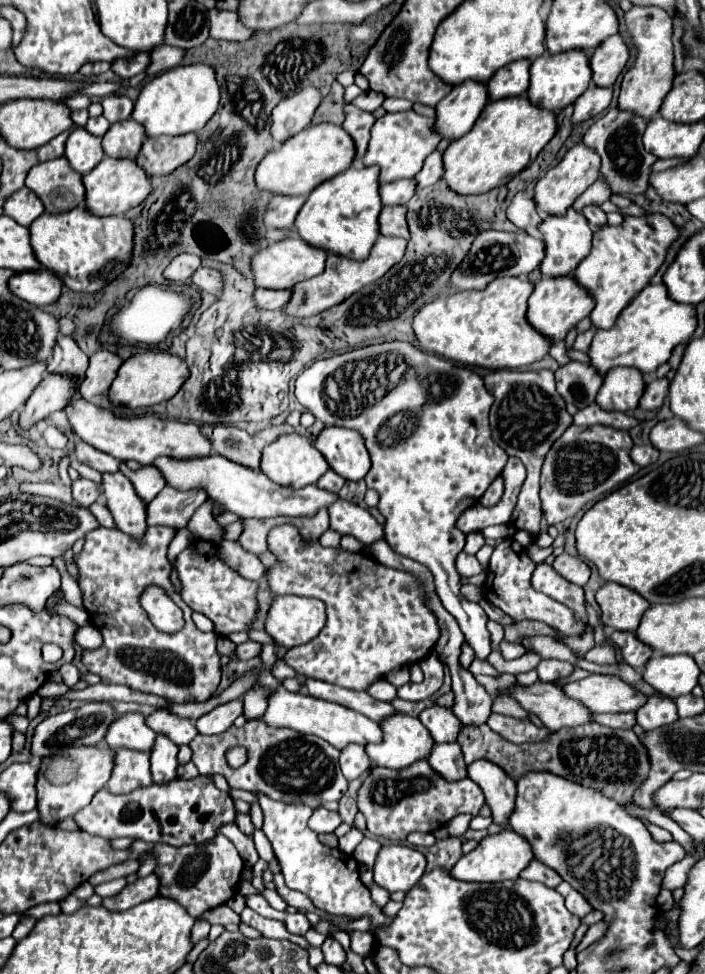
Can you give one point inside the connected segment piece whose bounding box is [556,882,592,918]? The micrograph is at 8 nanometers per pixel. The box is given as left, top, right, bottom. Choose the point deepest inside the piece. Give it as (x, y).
(575, 903)

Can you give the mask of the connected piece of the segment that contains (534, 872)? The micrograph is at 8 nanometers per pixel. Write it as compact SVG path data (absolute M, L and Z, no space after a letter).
M532 860L532 862L524 868L524 872L520 872L520 878L524 878L524 880L534 880L534 882L542 882L542 884L546 884L548 888L556 888L556 886L562 882L562 878L558 876L556 870L544 866L542 862L536 862L536 860Z

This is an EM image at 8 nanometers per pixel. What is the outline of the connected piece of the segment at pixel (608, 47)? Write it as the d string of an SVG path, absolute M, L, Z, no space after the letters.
M610 36L608 40L604 40L604 44L600 44L594 50L590 58L592 82L600 88L614 86L626 62L628 62L628 46L622 42L620 36Z

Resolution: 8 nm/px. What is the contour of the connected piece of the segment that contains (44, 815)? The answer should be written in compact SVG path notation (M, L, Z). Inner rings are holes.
M88 746L88 748L66 748L62 754L54 754L48 758L42 760L38 778L37 778L37 810L40 814L40 822L44 825L54 826L59 820L65 818L72 818L80 808L88 806L92 796L102 788L106 786L108 778L110 778L110 772L112 772L112 750L106 748L96 748L96 746ZM52 758L66 758L70 762L76 764L76 774L74 774L74 780L72 782L66 782L66 784L56 784L52 782L46 772L48 772L48 766L52 762Z

